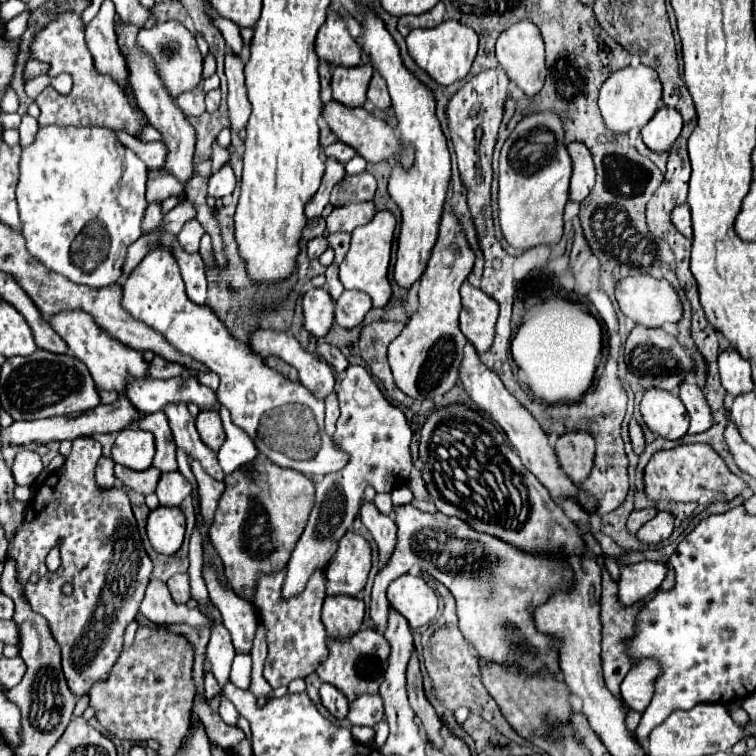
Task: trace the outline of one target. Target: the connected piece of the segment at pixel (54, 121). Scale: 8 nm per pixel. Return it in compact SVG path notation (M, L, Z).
M62 13L52 19L40 33L34 35L30 45L30 57L50 65L48 75L70 73L74 87L68 95L60 95L54 87L46 87L38 97L36 105L40 107L38 125L58 125L58 127L106 127L112 131L126 131L132 137L140 137L142 129L148 125L146 117L136 109L126 91L106 75L100 75L94 69L94 59L84 41L84 23L78 13Z

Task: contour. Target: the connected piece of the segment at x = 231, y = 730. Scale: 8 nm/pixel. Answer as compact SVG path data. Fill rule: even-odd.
M202 695L194 697L194 713L202 721L206 733L208 733L210 745L222 745L222 749L232 749L234 745L238 745L244 739L244 731L238 727L226 725L220 719L220 715L214 713L210 709L210 705L206 705L206 699Z

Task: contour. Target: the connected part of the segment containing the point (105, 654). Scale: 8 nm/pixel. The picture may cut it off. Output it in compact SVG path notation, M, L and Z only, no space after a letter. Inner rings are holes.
M78 437L72 441L72 453L68 455L62 469L50 473L32 501L26 505L26 517L22 525L16 529L14 537L8 543L8 559L16 561L18 567L18 583L22 585L22 593L30 607L46 617L48 627L62 649L62 669L68 683L68 689L74 695L86 695L96 681L106 681L110 669L118 661L124 645L126 625L136 617L138 607L142 603L144 591L152 573L152 559L144 551L138 525L134 521L134 513L128 501L128 495L120 485L110 489L100 489L94 479L94 467L102 455L102 447L92 437ZM52 547L60 549L62 565L58 571L46 569L46 555ZM38 573L40 581L28 583L30 575ZM70 583L74 587L72 595L62 595L62 585Z

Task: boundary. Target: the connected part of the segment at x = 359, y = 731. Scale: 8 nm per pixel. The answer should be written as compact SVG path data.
M352 727L352 737L358 741L358 743L372 743L374 741L374 729L372 727Z

